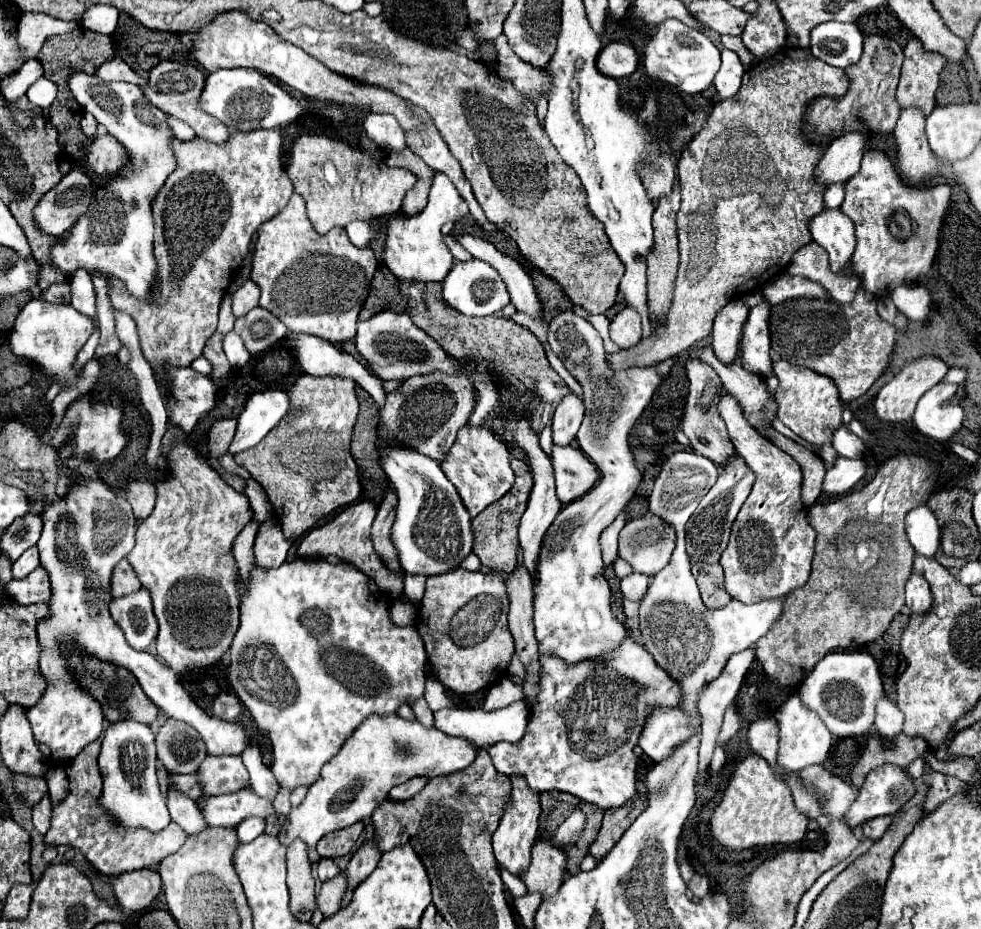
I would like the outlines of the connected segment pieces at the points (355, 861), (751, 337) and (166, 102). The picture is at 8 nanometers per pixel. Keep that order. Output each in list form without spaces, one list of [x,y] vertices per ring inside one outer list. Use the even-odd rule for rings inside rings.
[[[367,840],[351,858],[351,862],[347,864],[345,876],[347,876],[347,890],[355,890],[377,866],[381,858],[381,850],[375,848],[375,844],[371,840]]]
[[[761,300],[757,306],[751,308],[749,320],[743,328],[743,338],[739,344],[739,360],[741,366],[753,374],[763,378],[771,376],[771,334],[769,334],[769,318],[771,318],[771,304]]]
[[[163,60],[159,62],[151,72],[149,72],[149,78],[147,78],[147,86],[141,86],[145,98],[157,106],[159,110],[163,110],[165,114],[171,114],[183,122],[187,122],[195,134],[203,140],[211,140],[213,144],[225,144],[229,140],[229,130],[213,116],[205,114],[201,108],[199,108],[199,96],[201,96],[201,90],[203,90],[203,84],[205,84],[205,74],[203,70],[199,70],[197,66],[191,66],[191,64],[181,64],[181,62],[171,62],[171,60]]]

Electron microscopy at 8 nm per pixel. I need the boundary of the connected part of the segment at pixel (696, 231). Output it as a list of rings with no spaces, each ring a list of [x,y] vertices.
[[[785,46],[769,60],[757,62],[745,70],[737,96],[715,104],[701,132],[683,148],[679,160],[677,178],[681,186],[681,208],[677,212],[677,234],[681,260],[671,308],[665,322],[635,348],[605,354],[611,370],[657,366],[689,350],[695,342],[711,334],[717,312],[729,300],[763,290],[767,282],[787,270],[791,256],[811,242],[809,220],[823,210],[825,192],[821,184],[813,182],[813,168],[825,150],[811,146],[801,134],[803,114],[813,96],[839,98],[847,92],[847,86],[849,78],[845,72],[811,56],[809,48]]]

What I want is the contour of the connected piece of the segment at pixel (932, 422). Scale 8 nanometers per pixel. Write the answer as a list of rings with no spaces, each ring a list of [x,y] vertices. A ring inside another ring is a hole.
[[[939,382],[921,396],[913,414],[913,424],[923,436],[947,442],[963,426],[963,408],[953,400],[955,392],[955,384]]]

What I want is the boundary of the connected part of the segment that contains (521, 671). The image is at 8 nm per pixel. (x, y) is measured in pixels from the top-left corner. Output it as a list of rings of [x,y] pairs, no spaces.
[[[513,654],[511,656],[511,662],[509,662],[509,676],[513,676],[513,678],[519,678],[521,682],[525,680],[525,668],[523,668],[523,664],[519,662],[519,656],[517,654]]]

